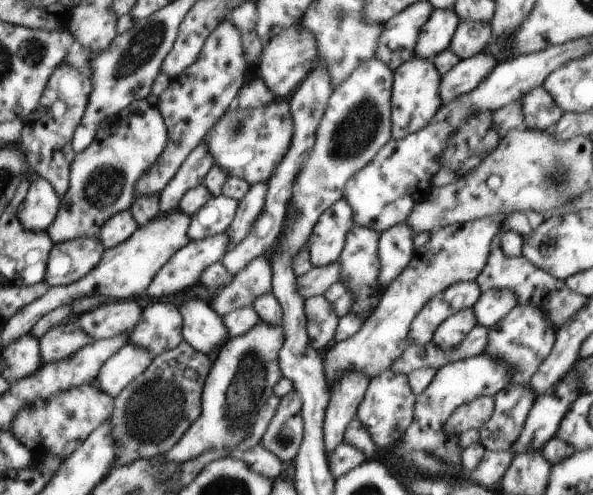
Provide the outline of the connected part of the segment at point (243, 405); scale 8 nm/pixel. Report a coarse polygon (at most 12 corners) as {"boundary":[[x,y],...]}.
{"boundary":[[281,325],[228,339],[163,455],[236,450],[283,377]]}

